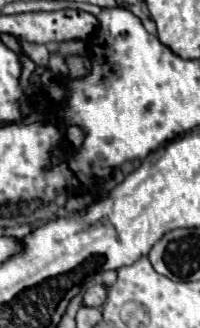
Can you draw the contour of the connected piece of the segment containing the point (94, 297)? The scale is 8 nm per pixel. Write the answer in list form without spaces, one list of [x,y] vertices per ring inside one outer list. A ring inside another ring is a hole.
[[[94,285],[94,287],[90,287],[90,289],[84,293],[82,305],[86,305],[86,307],[102,307],[104,299],[106,299],[106,289],[104,289],[104,285]]]

